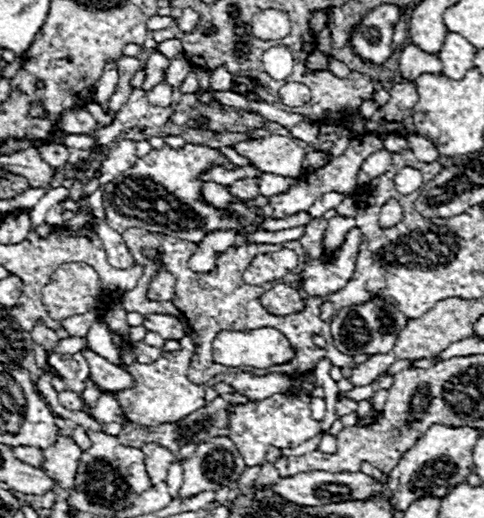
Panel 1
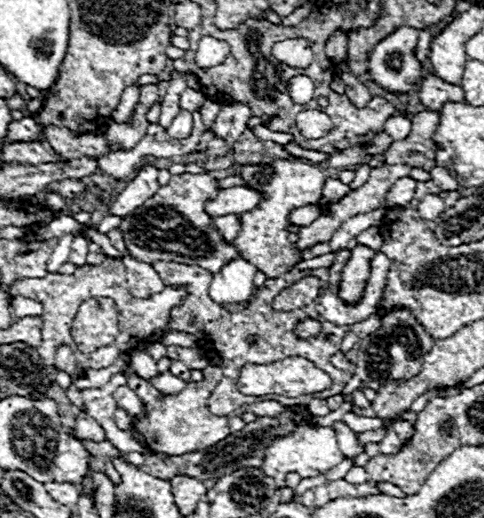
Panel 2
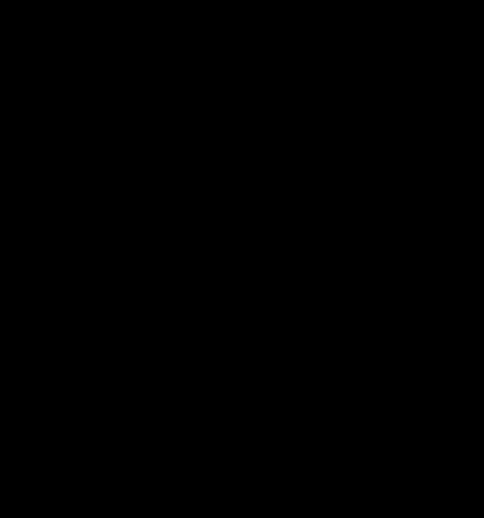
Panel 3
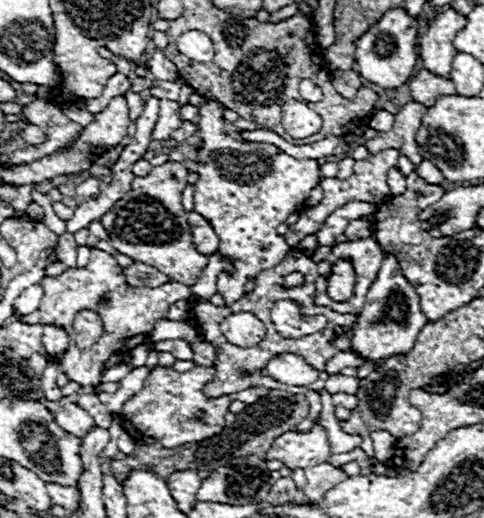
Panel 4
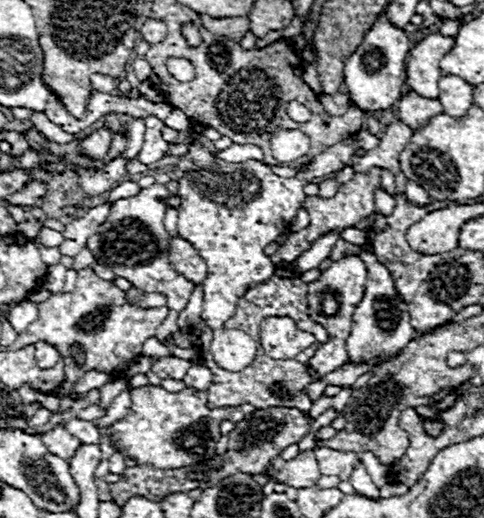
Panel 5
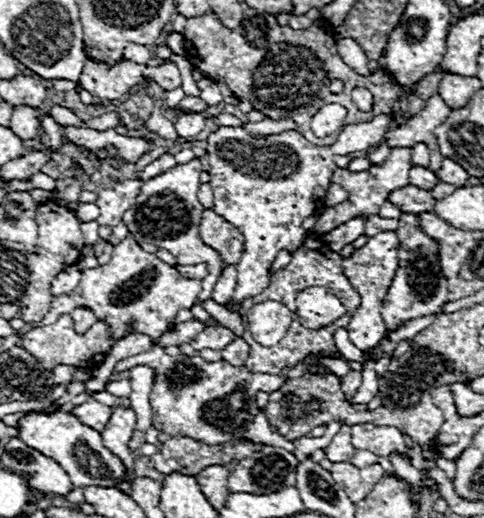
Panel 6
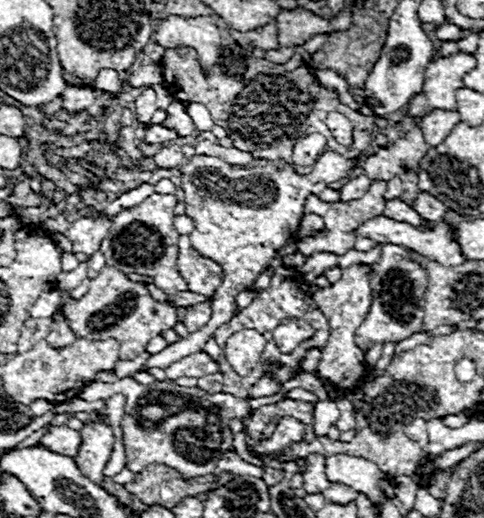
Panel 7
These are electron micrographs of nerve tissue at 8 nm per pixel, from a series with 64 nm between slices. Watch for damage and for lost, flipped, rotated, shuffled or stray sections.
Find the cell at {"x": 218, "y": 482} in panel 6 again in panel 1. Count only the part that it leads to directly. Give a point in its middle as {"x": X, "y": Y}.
{"x": 157, "y": 459}

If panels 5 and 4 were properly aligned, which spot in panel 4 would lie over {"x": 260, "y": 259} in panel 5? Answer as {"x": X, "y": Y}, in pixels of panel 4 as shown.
{"x": 272, "y": 239}

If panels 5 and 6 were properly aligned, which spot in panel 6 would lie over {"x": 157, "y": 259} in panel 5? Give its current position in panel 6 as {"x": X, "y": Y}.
{"x": 194, "y": 231}

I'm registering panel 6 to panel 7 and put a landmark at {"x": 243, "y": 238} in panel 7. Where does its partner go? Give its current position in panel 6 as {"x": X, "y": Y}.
{"x": 265, "y": 209}

